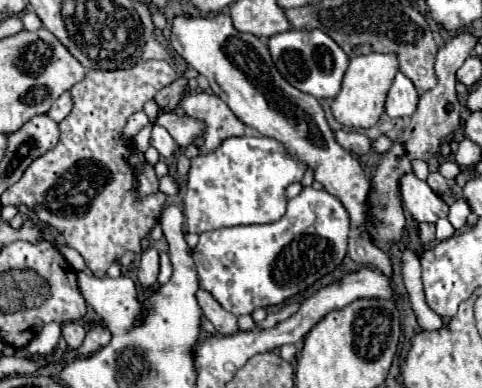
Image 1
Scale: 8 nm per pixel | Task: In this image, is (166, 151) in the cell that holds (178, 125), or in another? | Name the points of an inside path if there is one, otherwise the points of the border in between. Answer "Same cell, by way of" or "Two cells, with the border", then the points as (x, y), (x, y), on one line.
Two cells, with the border (155, 123), (167, 128), (168, 132), (171, 132), (174, 140), (179, 144), (179, 148)

